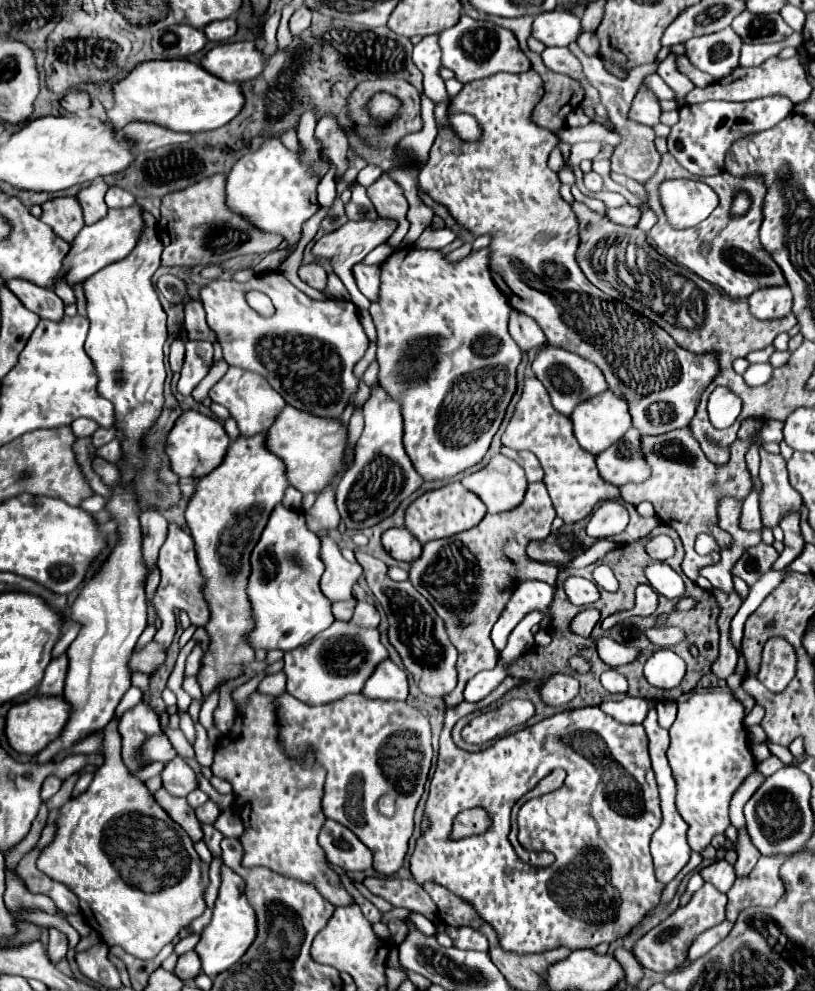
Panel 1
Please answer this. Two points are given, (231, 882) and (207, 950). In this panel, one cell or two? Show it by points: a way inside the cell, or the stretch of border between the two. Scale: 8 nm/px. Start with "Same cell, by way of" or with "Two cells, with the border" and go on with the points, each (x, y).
Same cell, by way of (221, 951), (211, 952)

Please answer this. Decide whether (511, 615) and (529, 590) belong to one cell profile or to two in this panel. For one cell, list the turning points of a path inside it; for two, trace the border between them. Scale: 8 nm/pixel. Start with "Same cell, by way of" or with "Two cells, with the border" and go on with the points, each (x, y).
Same cell, by way of (522, 607)

